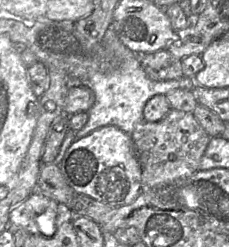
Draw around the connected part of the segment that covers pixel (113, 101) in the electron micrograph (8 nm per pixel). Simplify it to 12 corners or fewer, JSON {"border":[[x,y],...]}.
{"border":[[138,54],[87,80],[88,121],[68,130],[54,163],[76,139],[114,125],[131,135],[157,94],[191,90],[195,77],[152,80]]}

